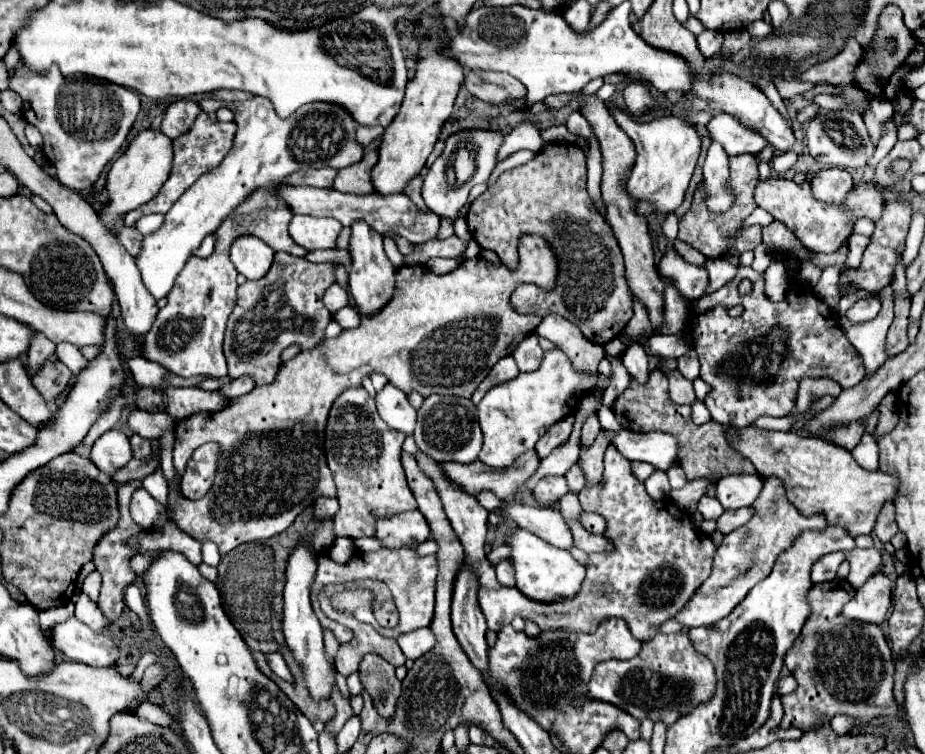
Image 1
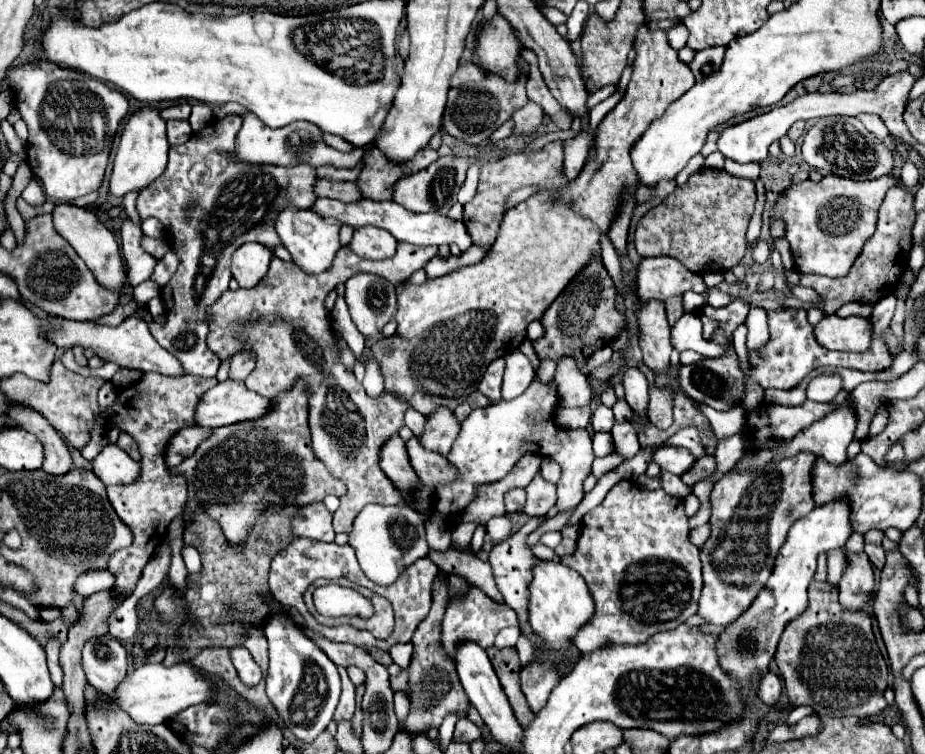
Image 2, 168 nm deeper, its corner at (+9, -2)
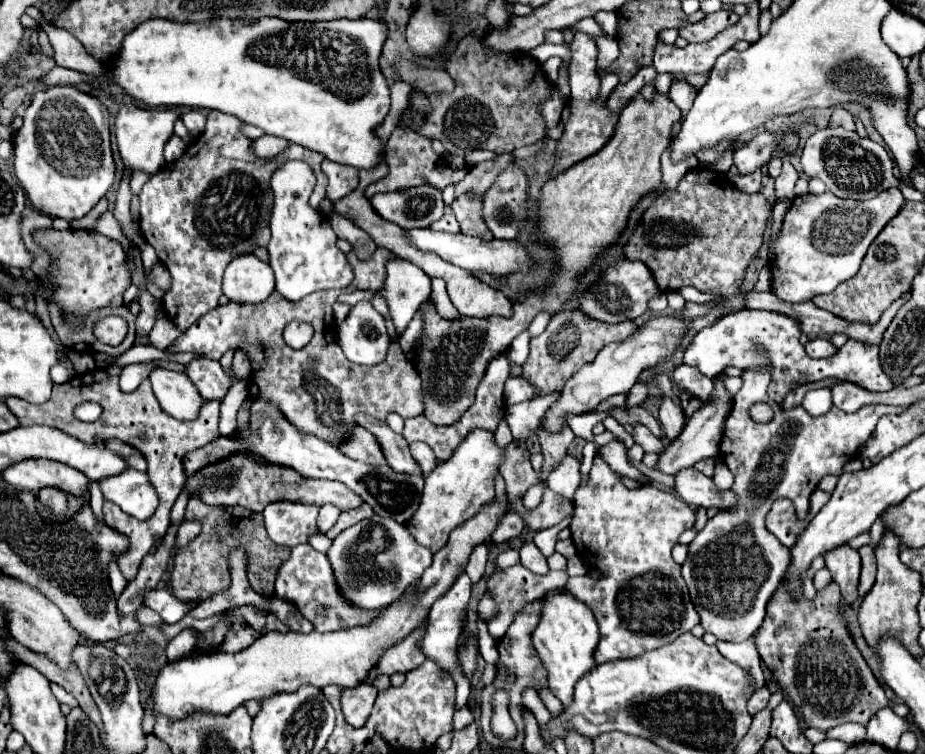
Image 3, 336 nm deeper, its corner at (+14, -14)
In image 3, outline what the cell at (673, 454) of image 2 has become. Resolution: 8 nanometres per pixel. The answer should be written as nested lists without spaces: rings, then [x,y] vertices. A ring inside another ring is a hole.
[[[682,468],[674,476],[674,490],[678,496],[690,504],[690,506],[704,506],[704,508],[732,508],[734,506],[734,494],[732,490],[728,492],[718,492],[714,486],[712,478],[704,476],[696,468]]]

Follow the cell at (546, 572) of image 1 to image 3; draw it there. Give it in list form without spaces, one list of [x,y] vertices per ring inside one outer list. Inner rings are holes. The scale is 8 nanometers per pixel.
[[[566,588],[550,590],[542,602],[544,606],[542,606],[540,622],[532,632],[532,642],[548,672],[548,688],[554,692],[556,698],[560,698],[562,704],[568,704],[572,700],[572,690],[576,680],[584,672],[596,666],[594,648],[600,640],[598,622],[594,620],[590,608],[586,608],[586,604],[580,602]]]

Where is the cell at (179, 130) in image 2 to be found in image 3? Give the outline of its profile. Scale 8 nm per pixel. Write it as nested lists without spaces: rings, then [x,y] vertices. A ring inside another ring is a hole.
[[[174,134],[174,136],[166,142],[166,148],[164,148],[164,158],[166,158],[166,162],[178,160],[178,158],[184,154],[184,148],[186,148],[186,142]]]

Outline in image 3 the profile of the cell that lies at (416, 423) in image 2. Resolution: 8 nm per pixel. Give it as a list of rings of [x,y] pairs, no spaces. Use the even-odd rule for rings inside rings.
[[[412,442],[412,444],[410,444],[410,452],[412,452],[412,456],[418,460],[418,464],[420,464],[420,468],[422,468],[424,474],[430,472],[430,468],[436,466],[436,456],[434,456],[434,452],[432,452],[426,444],[422,444],[422,442]]]

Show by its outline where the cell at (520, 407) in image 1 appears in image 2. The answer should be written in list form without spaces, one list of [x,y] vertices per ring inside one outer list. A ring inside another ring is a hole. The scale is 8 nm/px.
[[[533,380],[531,386],[515,400],[501,400],[493,406],[477,408],[461,422],[459,436],[451,452],[445,456],[447,462],[457,468],[457,478],[451,484],[441,484],[435,488],[435,510],[443,520],[449,520],[449,516],[459,516],[477,498],[477,486],[505,478],[517,460],[531,450],[539,452],[539,456],[553,458],[563,470],[563,478],[557,484],[557,514],[575,510],[583,498],[583,480],[591,474],[591,462],[595,460],[592,437],[586,429],[559,430],[551,422],[551,412],[557,402],[559,398],[555,384],[545,386]]]

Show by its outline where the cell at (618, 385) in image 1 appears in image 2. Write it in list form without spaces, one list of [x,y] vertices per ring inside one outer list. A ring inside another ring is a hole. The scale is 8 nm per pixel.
[[[599,404],[591,416],[591,430],[593,432],[609,432],[613,428],[613,424],[615,424],[613,412],[607,406]]]

